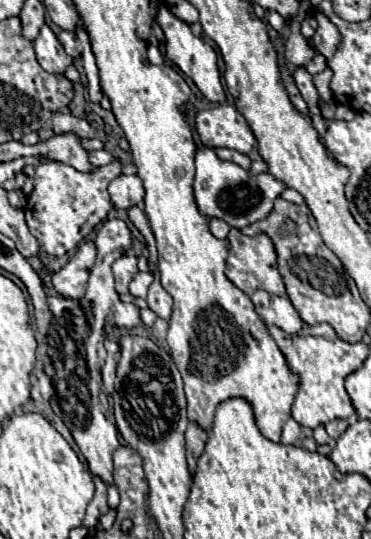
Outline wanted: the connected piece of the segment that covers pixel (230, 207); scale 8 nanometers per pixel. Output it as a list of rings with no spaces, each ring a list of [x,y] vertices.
[[[199,149],[195,153],[195,167],[197,167],[197,177],[193,183],[193,191],[197,191],[199,211],[209,217],[219,217],[237,229],[243,229],[243,227],[263,219],[263,215],[267,215],[267,211],[271,211],[273,201],[285,189],[285,185],[279,183],[269,173],[251,175],[243,167],[239,167],[231,161],[219,159],[213,149]]]

